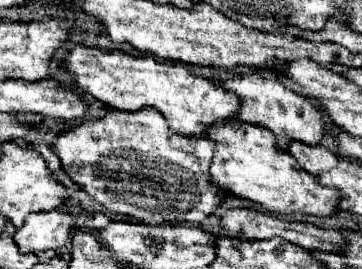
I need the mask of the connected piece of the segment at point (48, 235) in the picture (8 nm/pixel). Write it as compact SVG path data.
M52 209L48 213L28 215L22 229L16 231L16 245L20 253L38 253L46 249L58 249L66 245L72 233L78 229L78 221L72 213Z

